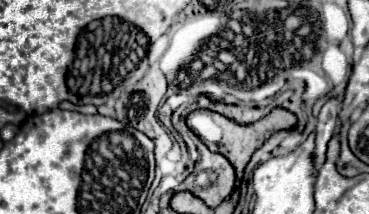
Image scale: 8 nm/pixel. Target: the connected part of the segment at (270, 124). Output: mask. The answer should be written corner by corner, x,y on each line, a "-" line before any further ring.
274,108
266,118
254,122
254,124
248,124
248,126
242,126
242,124
236,124
232,122
230,118
222,116
222,114
216,114
212,110
196,110
192,114
188,114
186,118
186,124
188,128
212,150
212,152
220,152
222,156
226,156
230,160
230,164
238,170
238,172
244,172
246,164
250,162
252,154
278,130
292,130
296,126
296,116
284,108

